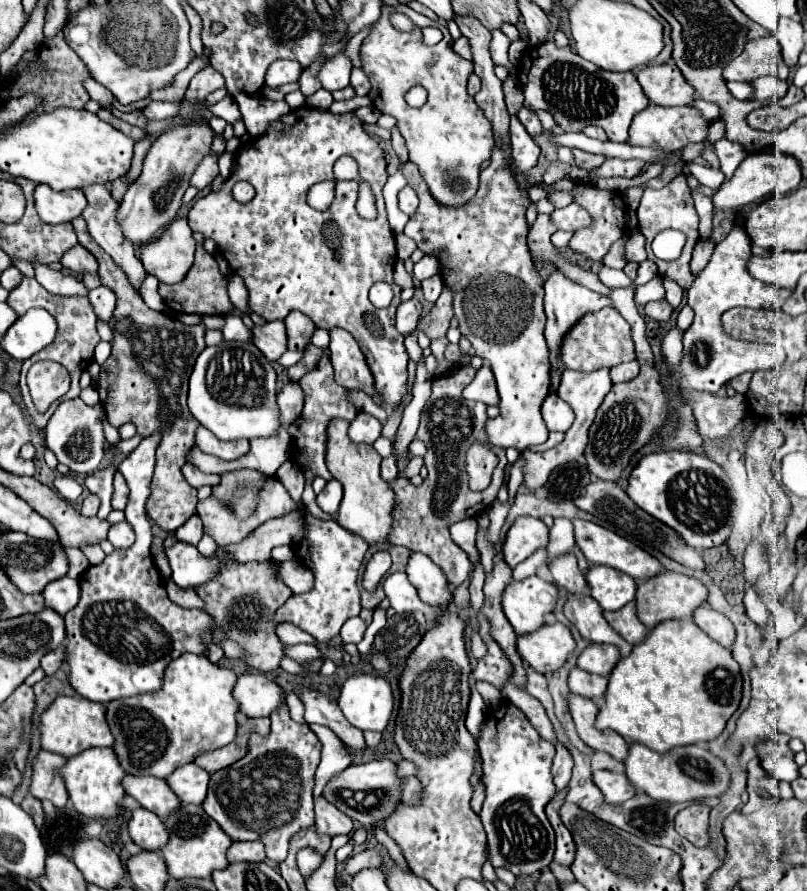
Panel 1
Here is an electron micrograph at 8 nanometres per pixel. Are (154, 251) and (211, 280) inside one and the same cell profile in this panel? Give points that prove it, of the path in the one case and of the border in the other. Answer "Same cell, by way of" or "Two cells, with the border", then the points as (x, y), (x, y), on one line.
Two cells, with the border (160, 283), (175, 285), (184, 280), (184, 277), (193, 265), (194, 255), (196, 254), (197, 241), (193, 236), (194, 233)

